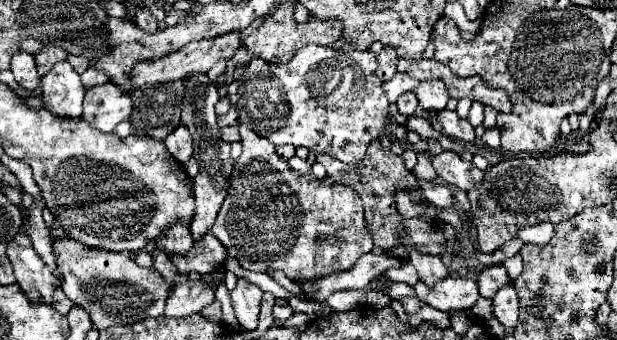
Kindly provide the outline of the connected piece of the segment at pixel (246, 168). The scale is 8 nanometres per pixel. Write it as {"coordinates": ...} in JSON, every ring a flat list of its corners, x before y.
{"coordinates":[[237,124,237,128,241,142,245,142,243,154,233,166,225,202,211,228,211,232,221,240,231,258,237,258,239,264,243,264,243,258,249,258,251,262,257,262,257,268,261,272,267,272,269,268,283,270,287,278,303,282,311,278,323,278,337,270,349,270,363,254,371,252,373,240,365,226,361,198,355,190,343,184,335,184,329,176,317,180,311,172,295,172,287,164,287,160,277,156,271,142,257,136,249,128,243,128,241,124]]}

